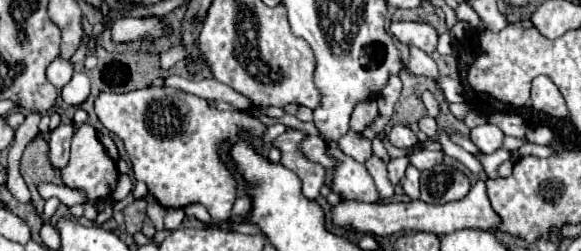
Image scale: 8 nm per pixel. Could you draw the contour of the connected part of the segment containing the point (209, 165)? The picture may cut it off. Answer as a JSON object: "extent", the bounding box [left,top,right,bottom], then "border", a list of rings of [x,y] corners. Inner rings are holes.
{"extent":[95,87,265,223],"border":[[[145,87],[123,95],[101,93],[95,99],[95,113],[111,135],[123,139],[135,179],[147,185],[149,193],[159,201],[161,207],[183,209],[191,203],[201,203],[215,223],[225,223],[231,217],[231,209],[237,197],[237,179],[231,167],[221,159],[221,145],[225,141],[235,141],[241,135],[261,137],[265,133],[265,125],[257,117],[243,111],[219,111],[211,107],[207,99],[201,99],[191,93],[187,99],[187,93],[173,87]],[[113,107],[121,107],[115,117]]]}

